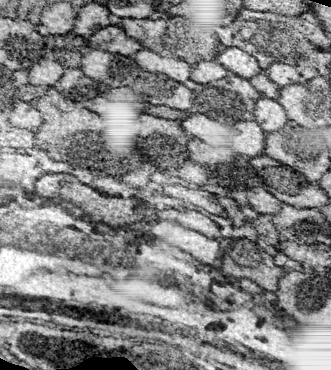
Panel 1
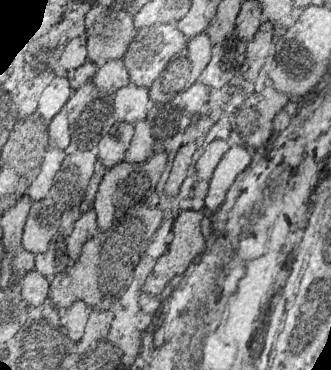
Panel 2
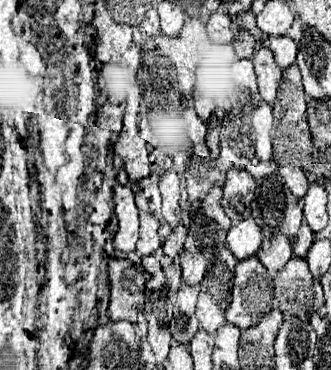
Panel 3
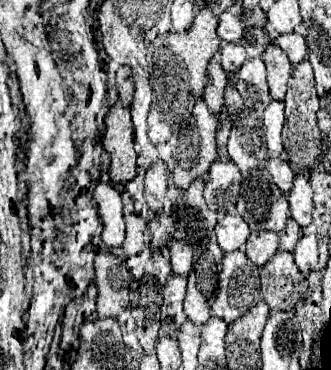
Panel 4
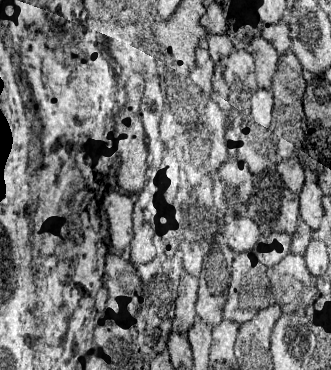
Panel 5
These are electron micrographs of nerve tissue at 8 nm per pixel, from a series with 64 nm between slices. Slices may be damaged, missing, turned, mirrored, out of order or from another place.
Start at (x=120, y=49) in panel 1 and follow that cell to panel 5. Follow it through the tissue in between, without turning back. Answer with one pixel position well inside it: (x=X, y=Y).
(x=266, y=56)

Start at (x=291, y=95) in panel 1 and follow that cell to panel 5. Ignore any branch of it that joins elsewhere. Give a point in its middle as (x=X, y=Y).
(x=291, y=282)

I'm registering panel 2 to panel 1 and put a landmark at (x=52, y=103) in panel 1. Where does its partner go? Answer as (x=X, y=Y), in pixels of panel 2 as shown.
(x=67, y=284)

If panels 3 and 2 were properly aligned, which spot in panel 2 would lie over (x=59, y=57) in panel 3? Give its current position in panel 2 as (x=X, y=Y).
(x=190, y=341)

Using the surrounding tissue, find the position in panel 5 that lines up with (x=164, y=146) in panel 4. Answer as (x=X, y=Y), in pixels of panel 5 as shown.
(x=176, y=152)

